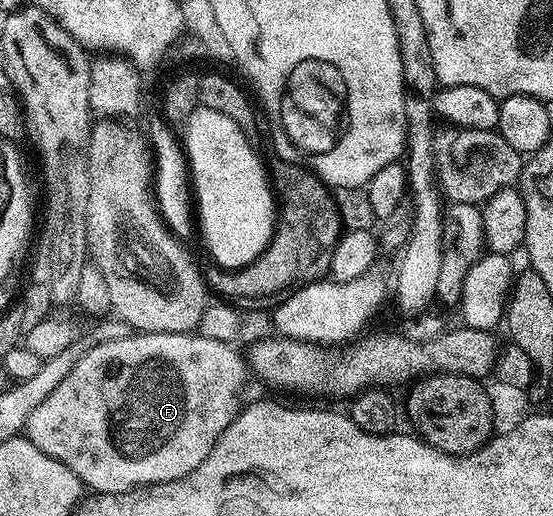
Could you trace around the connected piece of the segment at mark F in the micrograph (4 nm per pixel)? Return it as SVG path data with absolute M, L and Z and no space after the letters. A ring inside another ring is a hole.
M133 333L130 337L98 345L94 349L90 349L90 353L86 353L86 357L82 357L82 361L78 361L78 365L74 365L74 369L70 369L70 373L66 373L62 385L58 385L58 389L54 389L54 393L50 393L50 397L46 397L46 401L42 401L42 405L38 405L38 409L34 409L30 413L26 424L26 437L34 445L38 445L38 449L42 449L42 453L46 453L46 457L54 457L54 461L62 461L62 465L66 465L66 469L70 469L70 473L77 475L87 490L89 487L89 492L98 495L117 495L149 483L165 483L174 481L178 477L186 477L186 473L194 473L194 469L198 469L198 465L202 465L202 461L206 461L206 457L210 457L210 449L214 449L214 441L218 441L218 437L222 437L226 425L230 425L230 421L234 421L234 417L242 410L240 394L244 391L246 359L241 352L239 355L234 348L232 343L214 341L206 333L178 335L174 333L154 333L153 335Z

